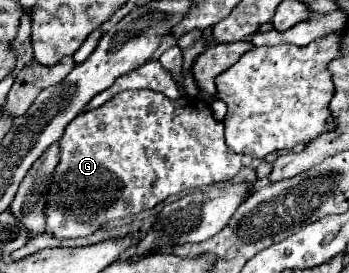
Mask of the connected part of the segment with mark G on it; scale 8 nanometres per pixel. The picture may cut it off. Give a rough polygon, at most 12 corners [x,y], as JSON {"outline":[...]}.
{"outline":[[121,91],[65,129],[45,233],[89,237],[243,155],[199,97]]}

